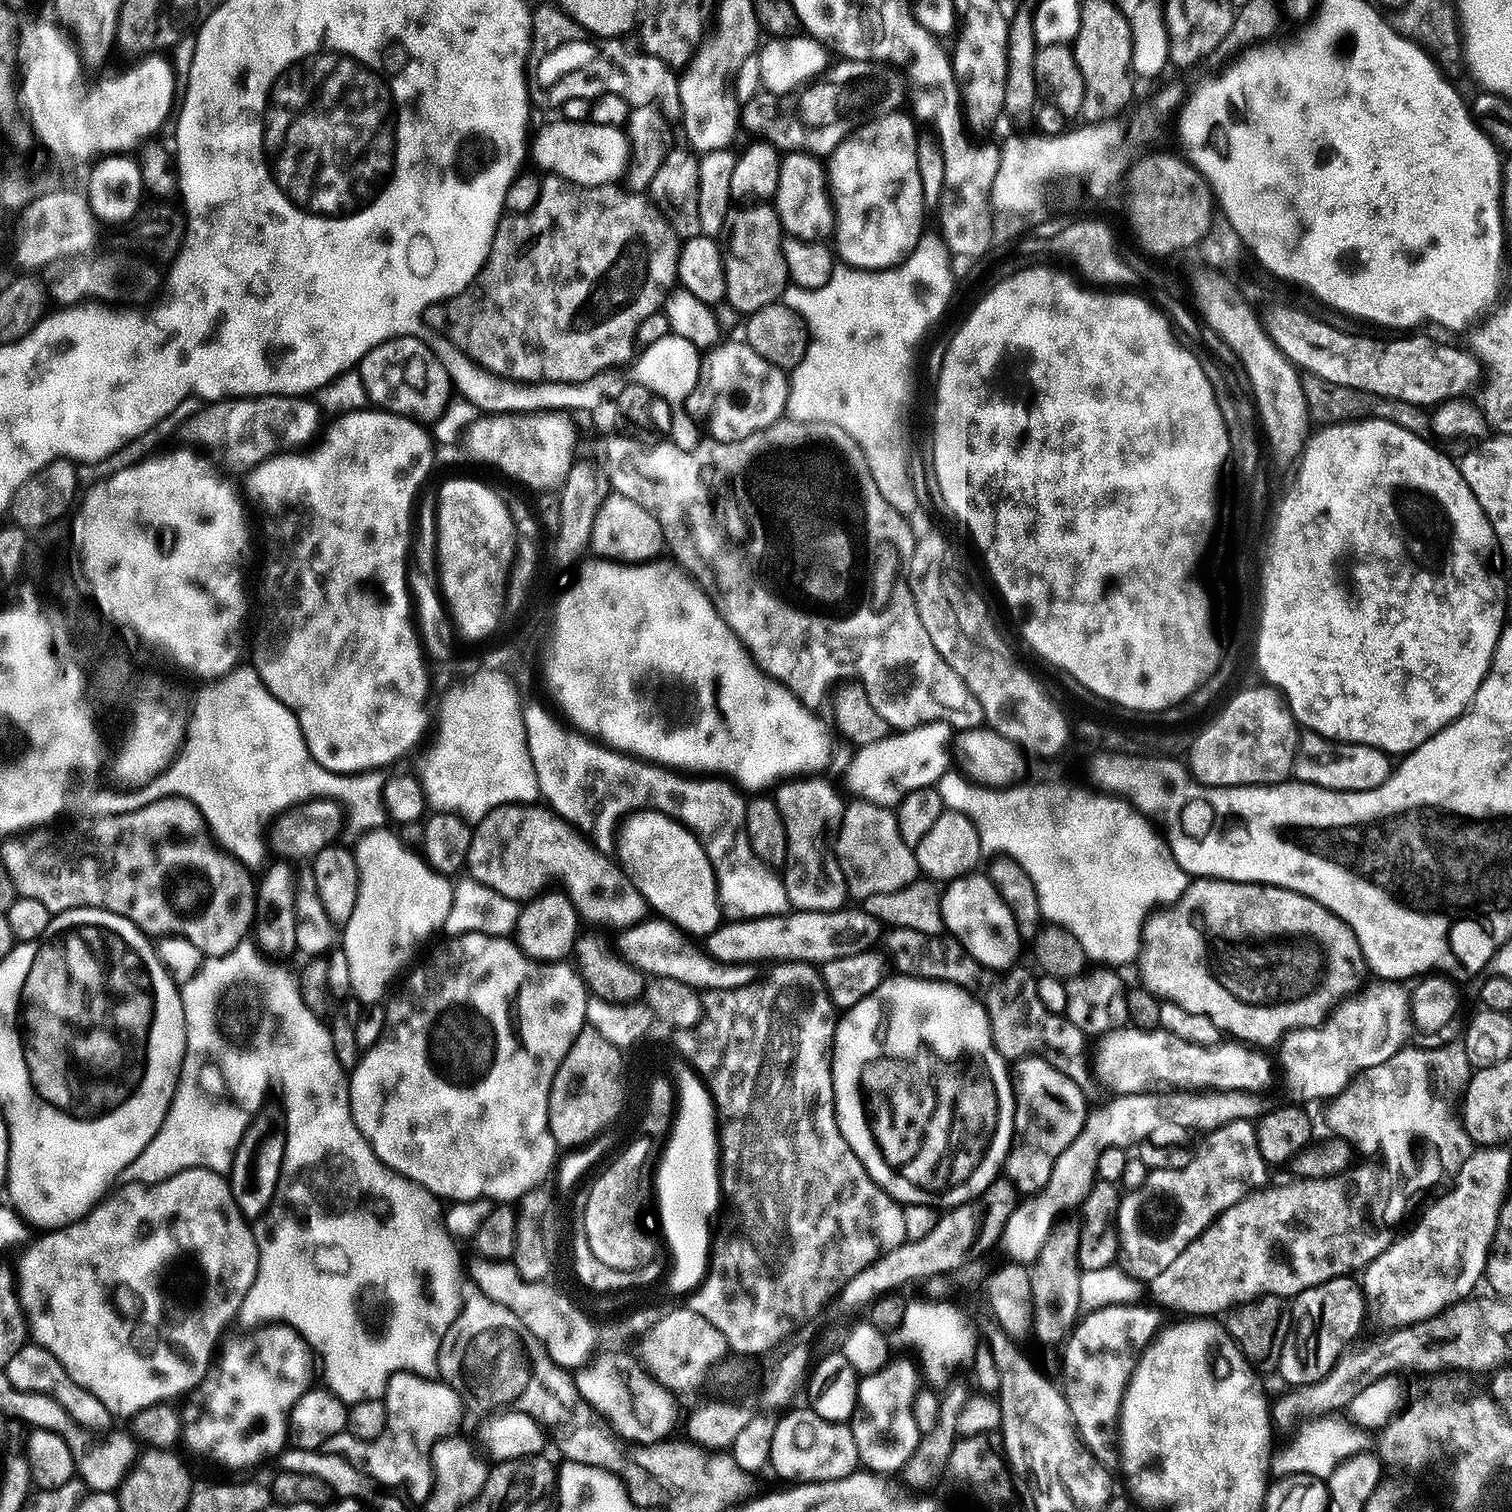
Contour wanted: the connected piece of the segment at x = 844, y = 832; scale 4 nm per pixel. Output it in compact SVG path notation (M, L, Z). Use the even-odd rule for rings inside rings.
M853 799L845 807L844 815L840 817L840 827L834 833L834 847L838 862L842 866L849 897L856 902L874 898L874 894L894 894L894 890L902 890L910 886L921 875L915 851L910 846L906 846L906 842L902 842L902 834L898 834L895 811L878 806L874 802Z

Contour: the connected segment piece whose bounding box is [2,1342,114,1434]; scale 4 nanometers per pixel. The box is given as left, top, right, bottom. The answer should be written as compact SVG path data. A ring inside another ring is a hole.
M26 1342L19 1348L18 1353L10 1358L10 1362L2 1371L6 1374L6 1378L10 1378L10 1382L14 1382L18 1390L37 1392L54 1398L58 1406L62 1406L62 1410L66 1410L66 1414L70 1414L70 1418L78 1422L78 1426L87 1428L89 1432L103 1434L113 1427L114 1417L106 1410L106 1406L102 1406L102 1402L98 1402L98 1398L94 1398L90 1390L82 1390L82 1386L78 1386L78 1382L74 1382L74 1378L66 1374L62 1362L44 1347Z

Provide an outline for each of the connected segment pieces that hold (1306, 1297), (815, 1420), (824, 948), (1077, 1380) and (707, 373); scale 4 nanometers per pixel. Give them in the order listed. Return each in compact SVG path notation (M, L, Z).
M1352 1276L1330 1278L1310 1290L1298 1293L1291 1301L1292 1328L1286 1338L1286 1346L1282 1346L1282 1354L1278 1365L1278 1373L1291 1386L1313 1384L1324 1379L1324 1375L1336 1364L1336 1359L1353 1343L1351 1341L1360 1332L1364 1324L1364 1306L1366 1297L1361 1285Z
M807 1406L795 1408L785 1411L777 1419L770 1440L768 1464L782 1479L788 1480L784 1482L834 1482L861 1467L858 1445L854 1443L854 1434L847 1423L826 1422L826 1418L818 1418L818 1414L814 1414Z
M849 907L839 912L798 912L789 910L780 916L766 918L750 918L749 920L728 920L720 923L710 935L703 937L702 948L709 956L718 962L727 964L754 964L761 965L762 960L768 962L787 962L803 960L805 964L822 966L834 958L846 958L850 954L869 951L872 944L881 939L882 925L870 914L866 914L859 907Z
M1147 1303L1111 1304L1105 1308L1096 1308L1092 1312L1084 1312L1078 1323L1063 1341L1064 1348L1064 1384L1062 1391L1064 1400L1072 1415L1072 1425L1076 1427L1076 1435L1090 1450L1090 1454L1105 1466L1112 1466L1118 1460L1118 1425L1120 1423L1120 1407L1126 1386L1132 1377L1136 1361L1140 1353L1147 1348L1162 1327L1161 1309Z
M725 339L703 357L701 373L686 408L694 419L704 420L709 437L722 443L734 442L782 419L788 407L789 379L785 369L766 362L743 339Z

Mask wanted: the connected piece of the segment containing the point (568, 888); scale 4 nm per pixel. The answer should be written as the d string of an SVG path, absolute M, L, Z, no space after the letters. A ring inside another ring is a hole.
M536 802L498 806L476 822L470 838L466 872L482 886L490 886L490 890L496 890L498 894L517 902L531 900L545 891L551 885L548 884L551 880L560 880L559 887L570 898L581 921L589 920L590 923L601 924L604 928L629 928L632 924L639 924L650 912L646 898L638 894L623 868L607 853L597 852L587 836L577 832L551 808Z

